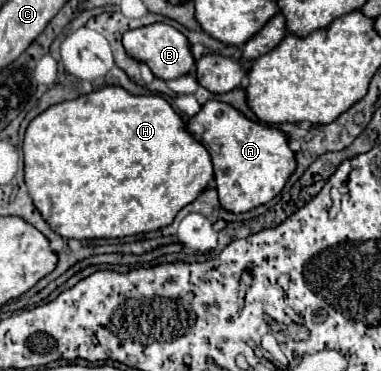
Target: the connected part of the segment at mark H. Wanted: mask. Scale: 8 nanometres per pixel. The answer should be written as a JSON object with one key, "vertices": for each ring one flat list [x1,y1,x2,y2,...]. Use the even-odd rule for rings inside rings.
{"vertices":[[106,86,102,90,90,92,86,96,80,96,70,102,60,102,44,110,40,116,36,116,30,126,26,128,24,136,24,176,26,176,26,186,30,188,30,196,34,200,34,206,40,210,42,218,58,232,62,238,124,238,132,234,142,234,150,230,164,228,172,224,176,214,190,202,194,202,214,180,214,168,208,150,188,132,186,122,182,116,160,96,160,94,144,94,144,96,134,96,126,92,122,86]]}

